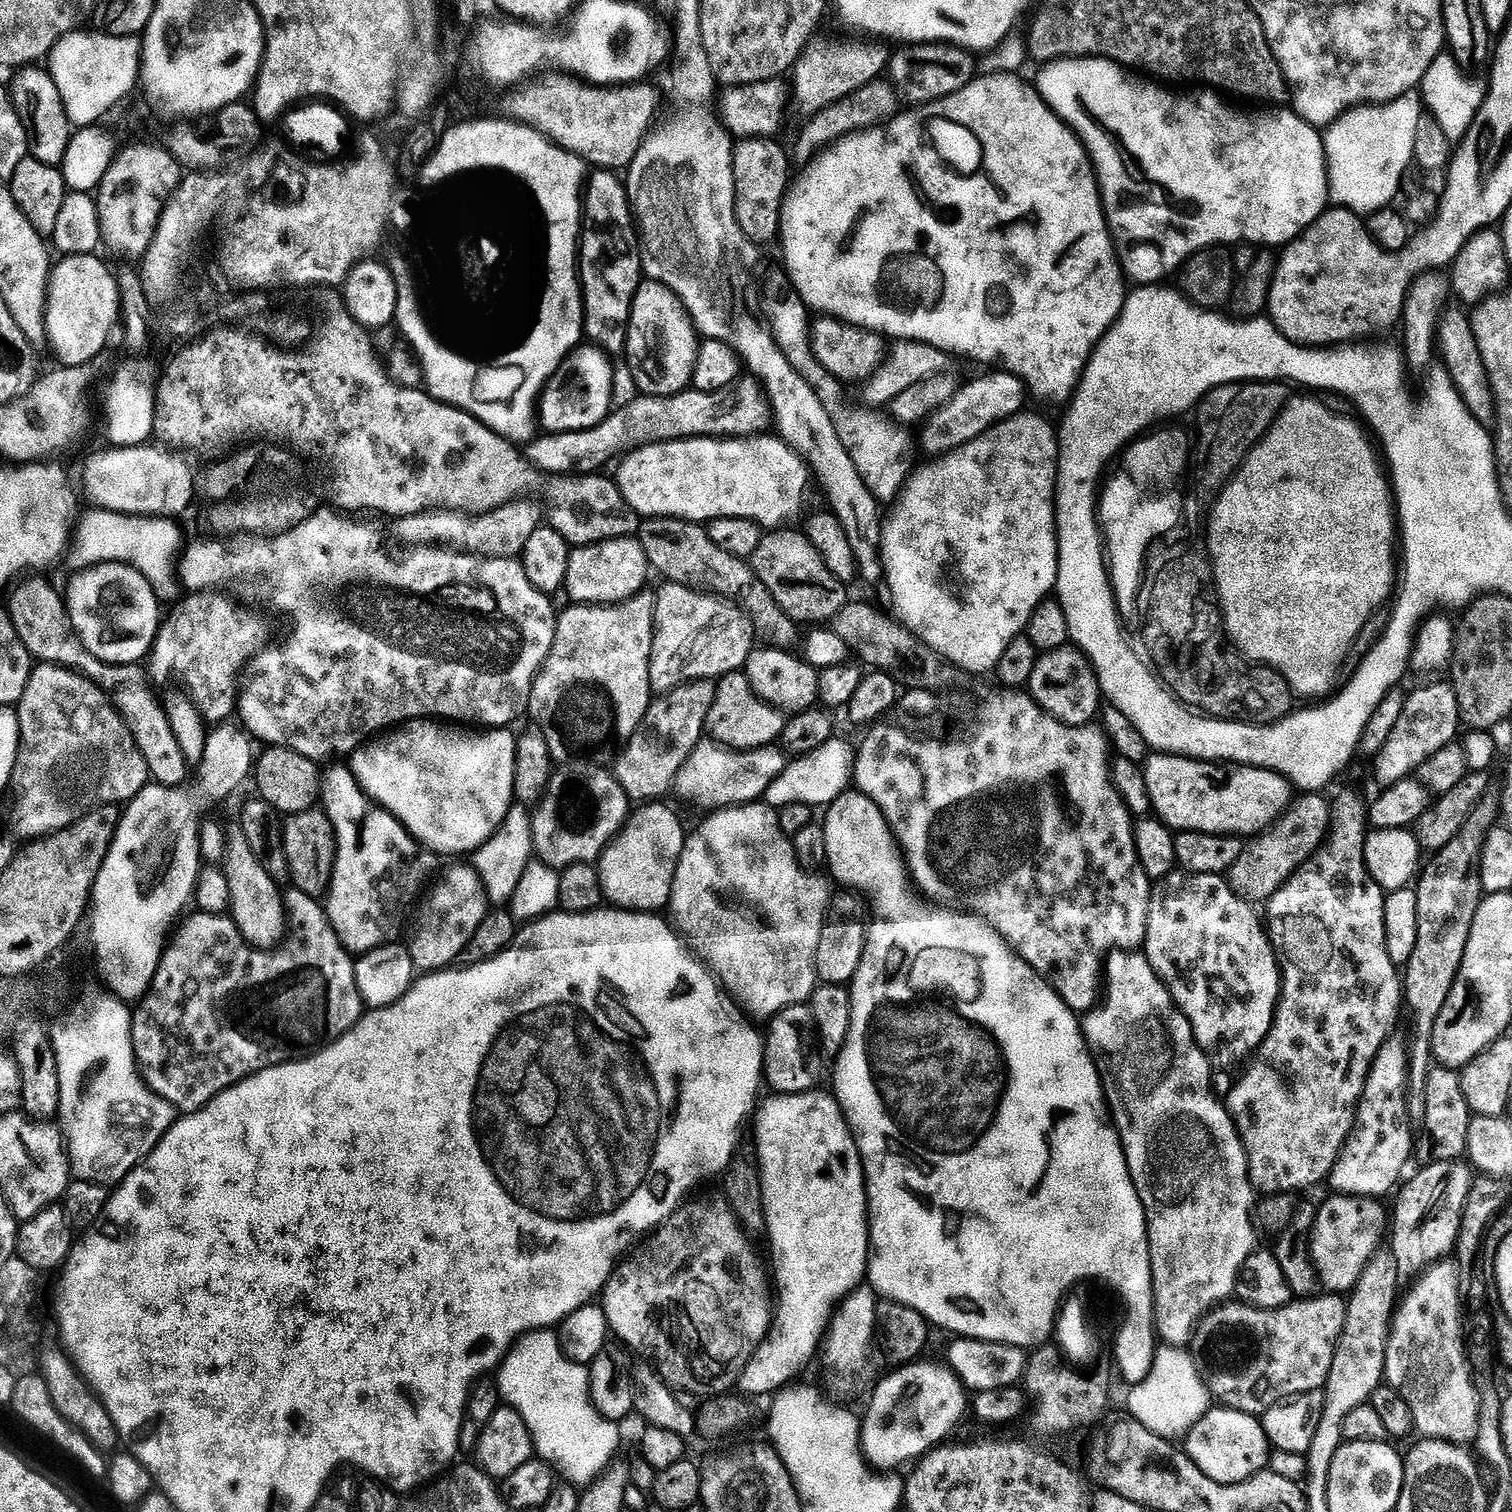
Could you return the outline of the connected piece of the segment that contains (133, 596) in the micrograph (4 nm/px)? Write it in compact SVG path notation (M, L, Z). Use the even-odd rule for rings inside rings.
M102 564L77 571L72 578L66 591L67 617L84 649L103 664L140 664L151 653L162 625L162 601L150 582L130 564Z

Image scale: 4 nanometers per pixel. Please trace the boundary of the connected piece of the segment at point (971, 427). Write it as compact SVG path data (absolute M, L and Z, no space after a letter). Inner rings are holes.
M992 370L989 376L980 376L970 384L963 385L951 401L926 421L932 427L928 436L928 448L932 454L953 452L970 440L978 439L983 432L996 427L1002 420L1009 420L1017 415L1026 401L1026 389L1018 377L1007 370Z

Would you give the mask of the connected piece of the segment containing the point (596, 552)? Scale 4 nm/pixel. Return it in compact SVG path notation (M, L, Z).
M639 539L607 540L601 544L573 547L566 574L566 593L576 604L611 606L630 600L645 591L648 580L648 556Z

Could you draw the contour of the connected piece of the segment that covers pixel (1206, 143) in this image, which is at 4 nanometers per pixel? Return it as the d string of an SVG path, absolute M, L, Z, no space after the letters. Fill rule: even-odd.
M1069 56L1059 60L1045 63L1040 72L1040 77L1034 80L1035 87L1038 89L1041 98L1048 103L1049 108L1075 132L1084 151L1088 153L1089 160L1092 161L1092 170L1096 173L1096 183L1100 185L1100 202L1104 205L1104 216L1108 220L1108 231L1113 232L1116 228L1116 212L1118 212L1118 196L1128 188L1130 192L1134 190L1134 178L1138 176L1138 182L1150 176L1158 184L1166 184L1170 188L1176 188L1176 194L1182 198L1192 198L1194 202L1200 202L1200 208L1196 212L1196 226L1194 232L1148 232L1150 236L1123 236L1115 238L1116 255L1120 258L1120 266L1124 269L1124 275L1129 281L1133 280L1136 286L1156 286L1168 275L1179 273L1181 266L1203 248L1214 248L1217 246L1233 246L1245 240L1248 244L1264 244L1260 246L1272 246L1277 244L1283 246L1302 235L1308 227L1320 216L1323 216L1330 204L1330 193L1328 190L1328 161L1324 159L1324 138L1323 135L1313 125L1307 124L1295 110L1288 110L1281 116L1247 116L1244 112L1239 112L1236 108L1231 108L1227 104L1223 95L1217 94L1212 90L1200 90L1197 96L1179 96L1176 92L1167 92L1167 87L1161 86L1156 82L1149 82L1147 79L1140 78L1140 81L1131 80L1129 73L1113 60L1104 60L1101 56Z

